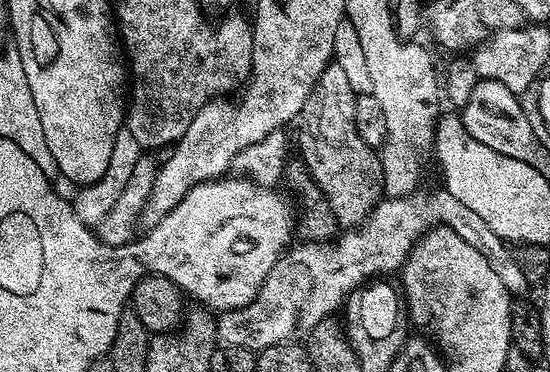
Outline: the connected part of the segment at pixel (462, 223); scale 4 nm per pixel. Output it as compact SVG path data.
M437 188L431 194L418 192L408 194L406 198L386 197L369 213L364 224L346 229L345 235L342 233L336 240L307 240L303 246L294 245L281 255L271 272L267 272L267 280L254 302L238 310L224 311L217 318L218 343L260 352L275 344L300 339L300 334L301 337L308 335L310 330L332 315L329 313L353 289L356 291L364 287L378 276L389 276L392 270L400 271L417 241L434 226L451 228L459 237L467 240L467 244L471 244L471 248L475 248L475 252L481 253L487 264L495 268L495 276L503 280L503 288L507 288L510 295L530 293L529 281L527 276L523 276L519 264L515 264L510 243L495 236L490 226L474 210L467 208L467 204L459 204L451 192Z

